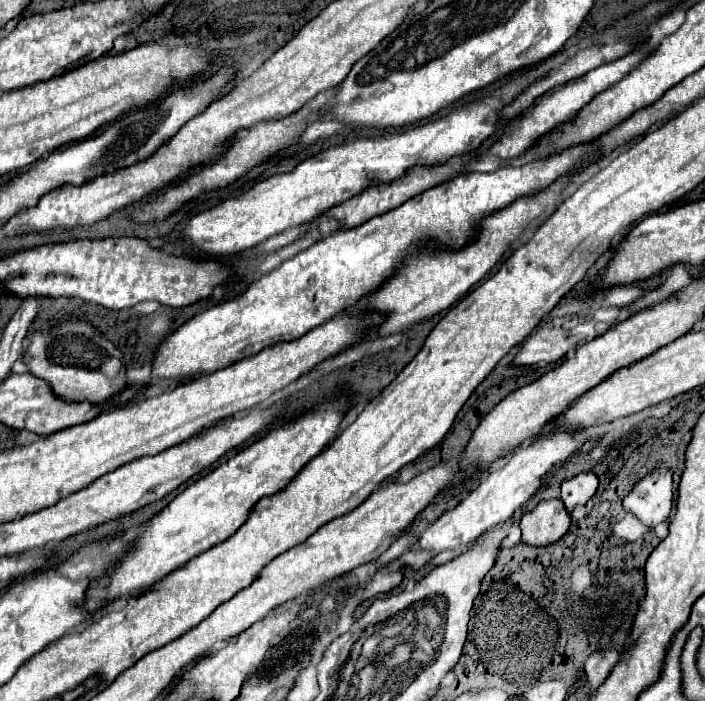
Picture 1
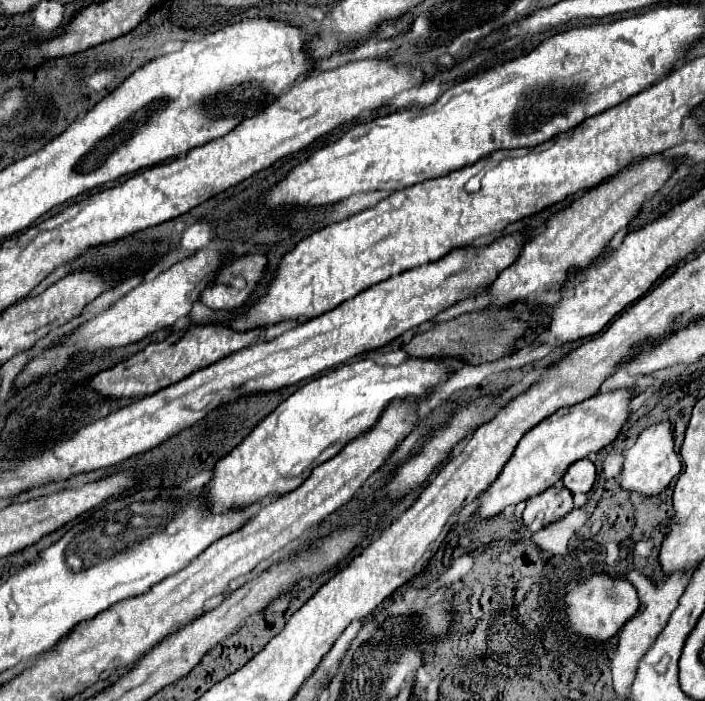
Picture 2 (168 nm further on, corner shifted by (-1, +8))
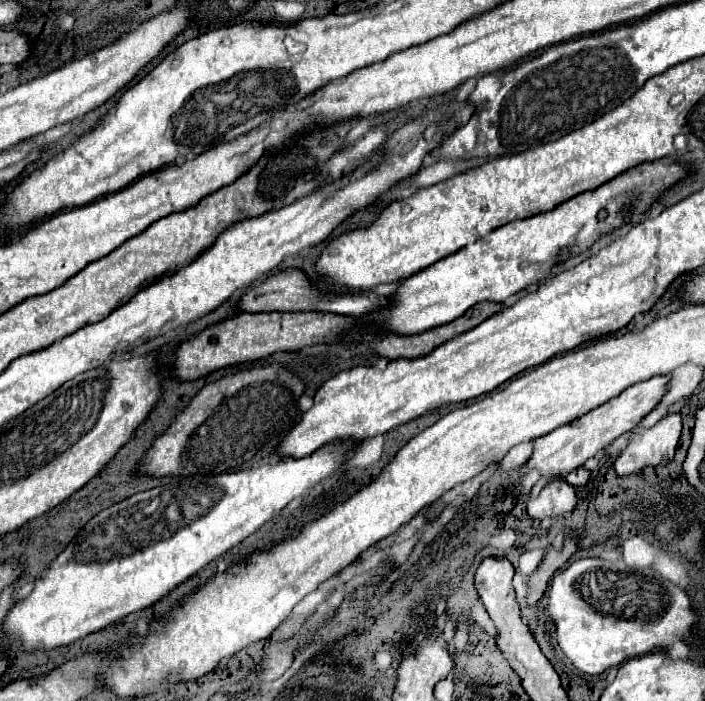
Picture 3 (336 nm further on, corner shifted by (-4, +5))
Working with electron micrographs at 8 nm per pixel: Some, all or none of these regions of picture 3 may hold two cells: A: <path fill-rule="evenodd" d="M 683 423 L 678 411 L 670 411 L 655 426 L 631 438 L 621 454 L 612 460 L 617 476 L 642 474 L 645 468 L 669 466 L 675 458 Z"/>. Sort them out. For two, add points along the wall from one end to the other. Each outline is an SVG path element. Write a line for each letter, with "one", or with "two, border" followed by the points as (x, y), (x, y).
A: one

